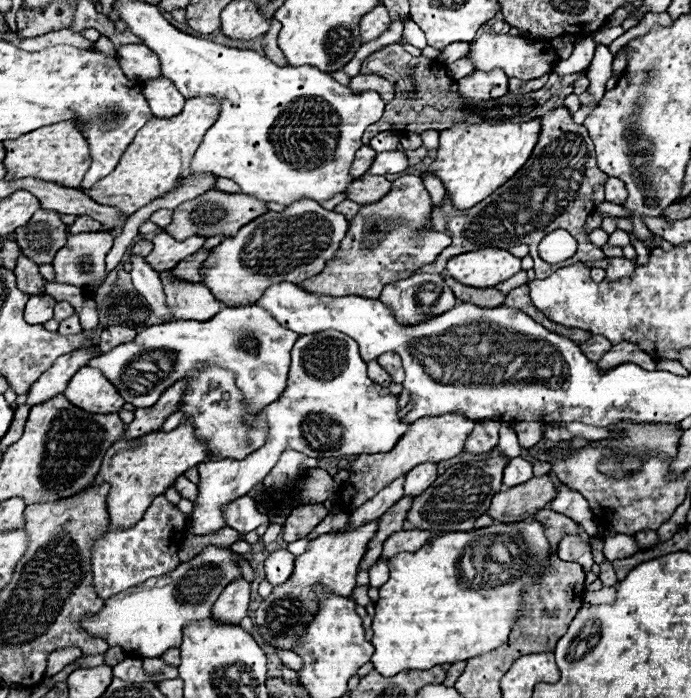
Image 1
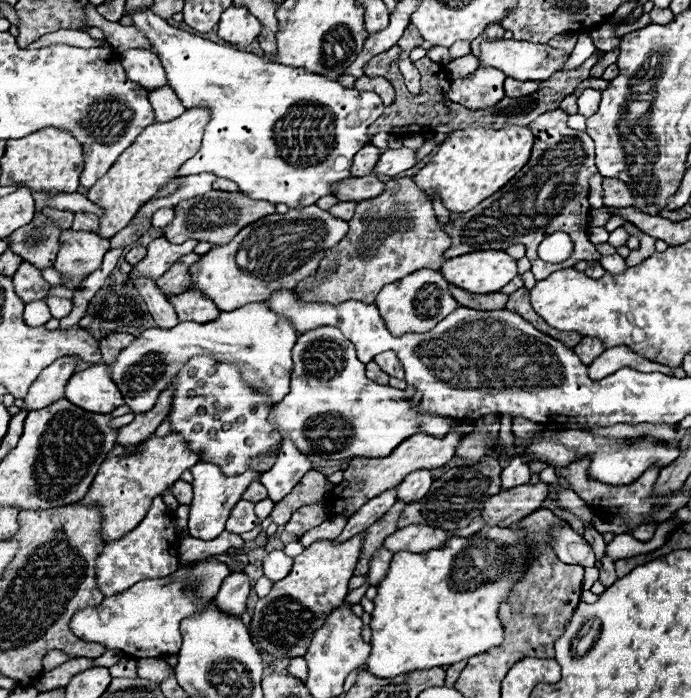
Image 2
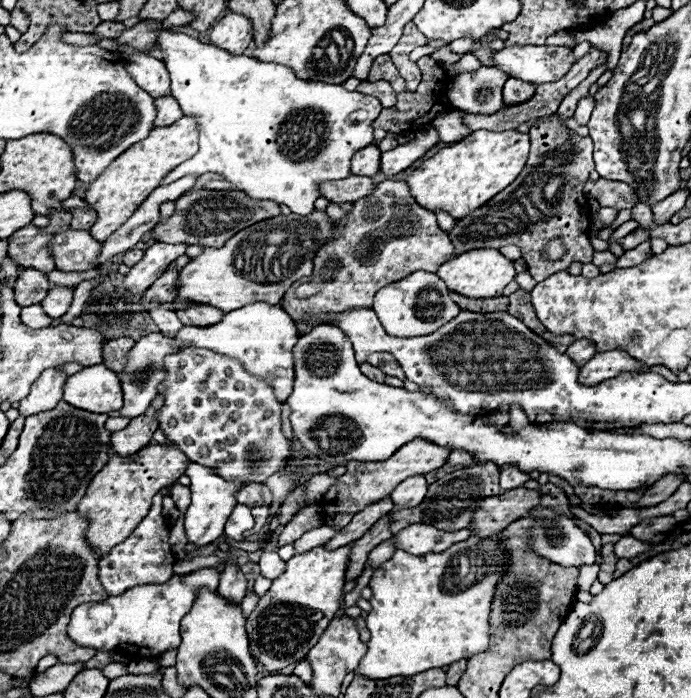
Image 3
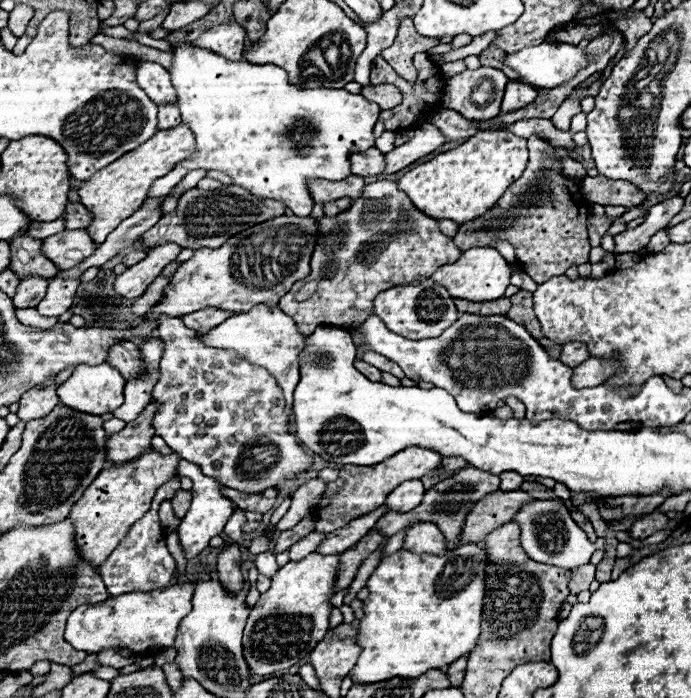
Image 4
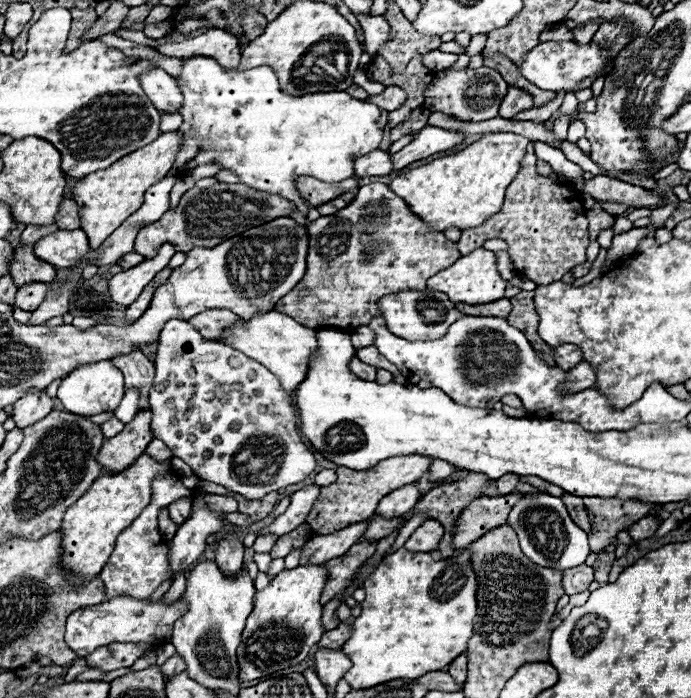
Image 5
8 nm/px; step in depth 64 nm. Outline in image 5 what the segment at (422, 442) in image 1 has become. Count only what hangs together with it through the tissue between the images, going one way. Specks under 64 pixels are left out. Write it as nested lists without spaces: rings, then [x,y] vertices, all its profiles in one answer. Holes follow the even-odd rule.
[[[420,454],[414,456],[396,456],[396,458],[388,458],[380,464],[376,464],[370,470],[364,472],[356,472],[350,468],[336,468],[336,476],[338,480],[326,488],[320,490],[320,496],[316,498],[306,522],[310,526],[310,530],[314,534],[332,534],[336,530],[342,530],[350,524],[358,524],[364,520],[370,520],[380,498],[384,498],[386,494],[390,494],[392,490],[398,490],[406,484],[416,482],[418,478],[422,478],[422,474],[428,470],[428,466],[432,464],[432,458],[424,458]]]

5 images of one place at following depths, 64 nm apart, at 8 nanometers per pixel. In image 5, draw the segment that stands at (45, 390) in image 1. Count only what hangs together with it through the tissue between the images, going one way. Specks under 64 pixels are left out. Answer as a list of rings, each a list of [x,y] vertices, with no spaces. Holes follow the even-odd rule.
[[[46,392],[26,394],[14,404],[14,410],[8,416],[16,422],[16,428],[28,428],[32,426],[32,422],[38,422],[40,418],[50,414],[52,406],[54,406],[54,400],[48,398]]]

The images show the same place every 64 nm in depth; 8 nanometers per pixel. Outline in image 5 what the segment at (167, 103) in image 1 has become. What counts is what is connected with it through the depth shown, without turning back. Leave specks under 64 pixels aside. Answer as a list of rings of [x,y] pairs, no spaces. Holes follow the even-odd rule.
[[[162,114],[162,122],[160,122],[160,130],[162,132],[176,132],[182,124],[182,116],[180,114]]]

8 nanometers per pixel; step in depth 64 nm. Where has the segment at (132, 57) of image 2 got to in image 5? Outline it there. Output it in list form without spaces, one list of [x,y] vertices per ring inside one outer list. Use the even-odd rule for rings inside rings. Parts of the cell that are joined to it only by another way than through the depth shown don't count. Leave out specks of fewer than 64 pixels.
[[[162,68],[142,74],[142,88],[162,114],[180,112],[184,102],[182,90],[176,84],[176,80],[170,74],[166,74]]]

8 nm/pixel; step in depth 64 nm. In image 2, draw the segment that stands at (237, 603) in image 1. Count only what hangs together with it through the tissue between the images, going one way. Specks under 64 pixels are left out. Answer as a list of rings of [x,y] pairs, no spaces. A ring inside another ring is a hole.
[[[230,572],[222,586],[218,596],[214,598],[216,604],[232,616],[242,616],[246,608],[246,598],[250,594],[250,580],[244,572]]]

